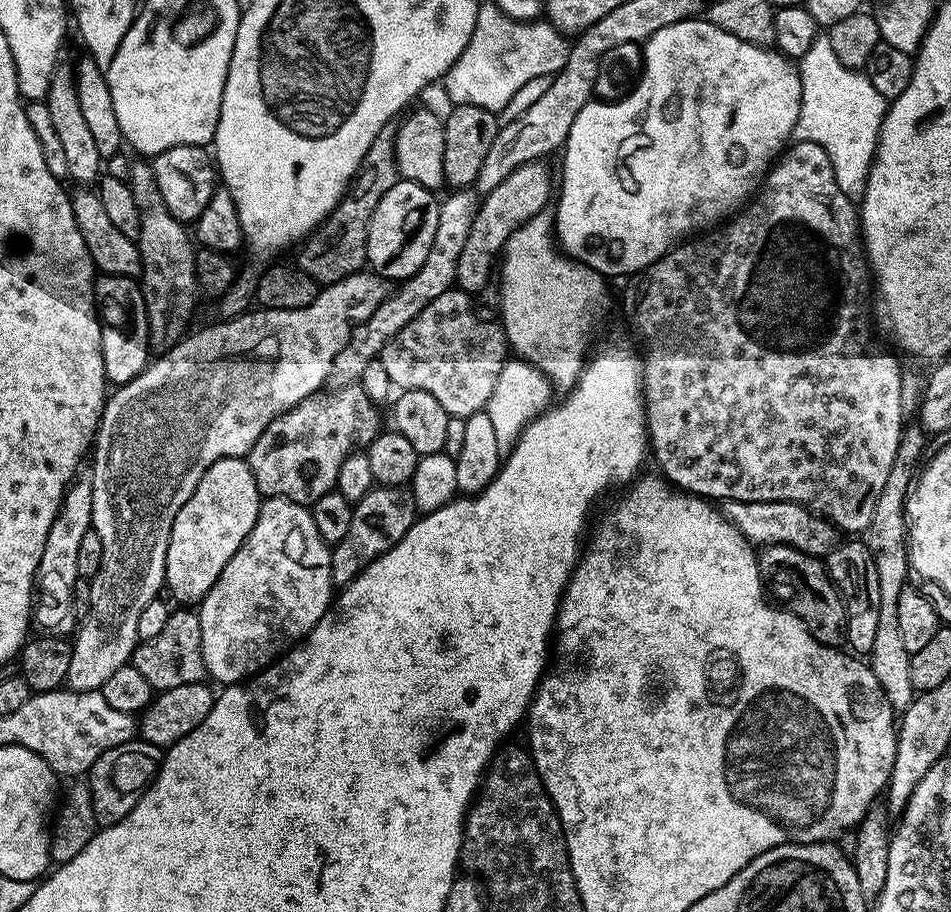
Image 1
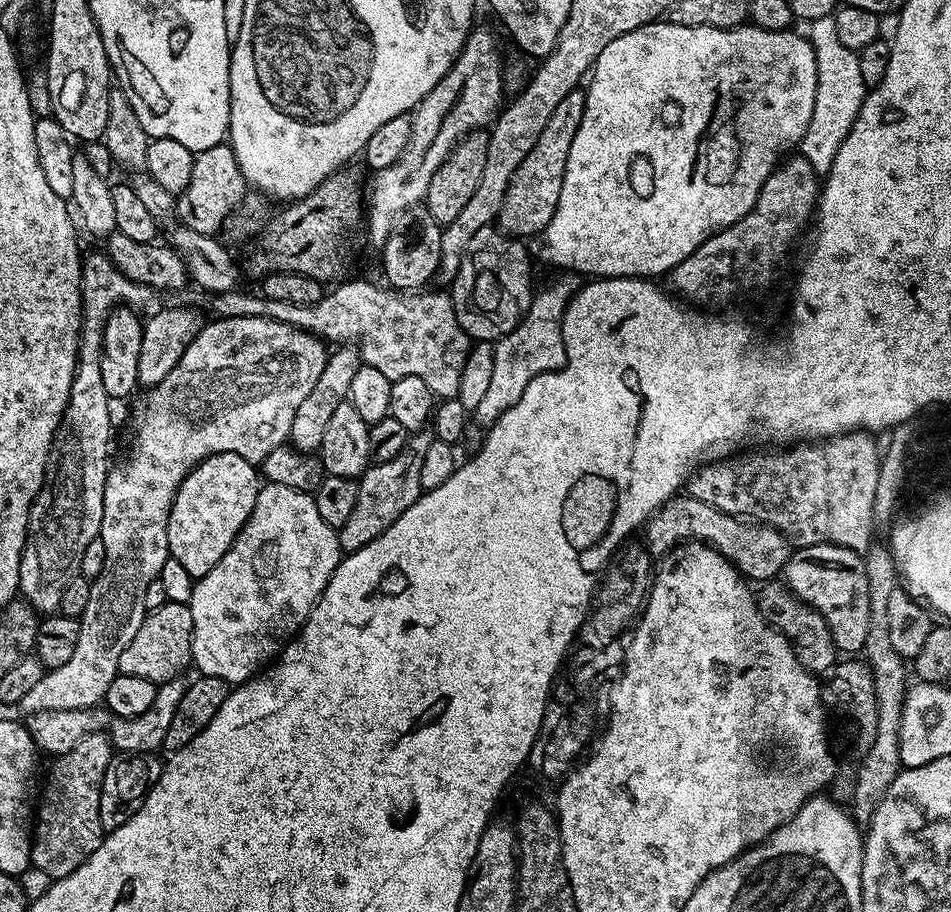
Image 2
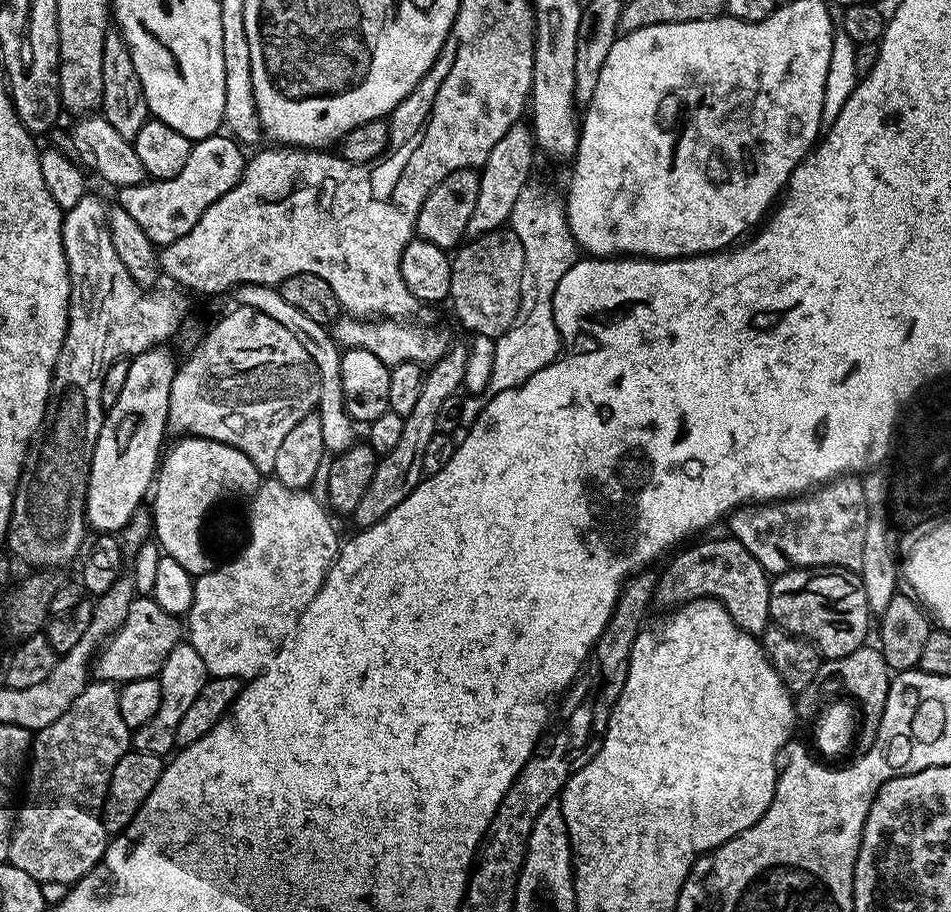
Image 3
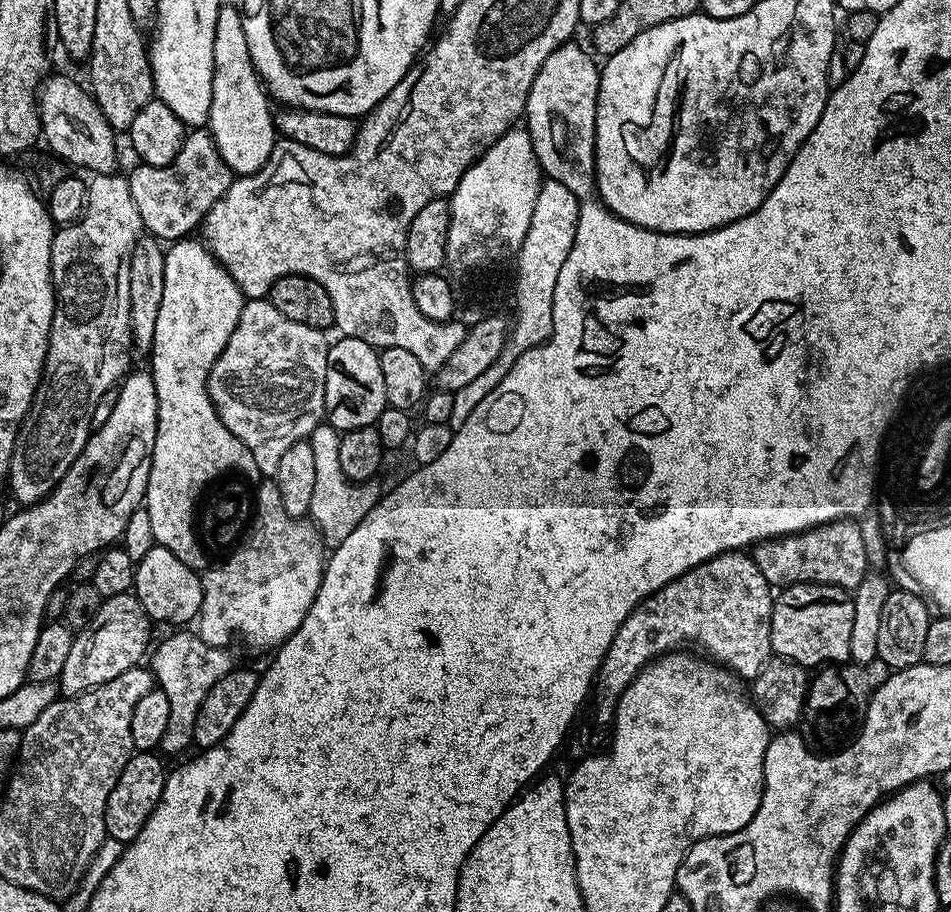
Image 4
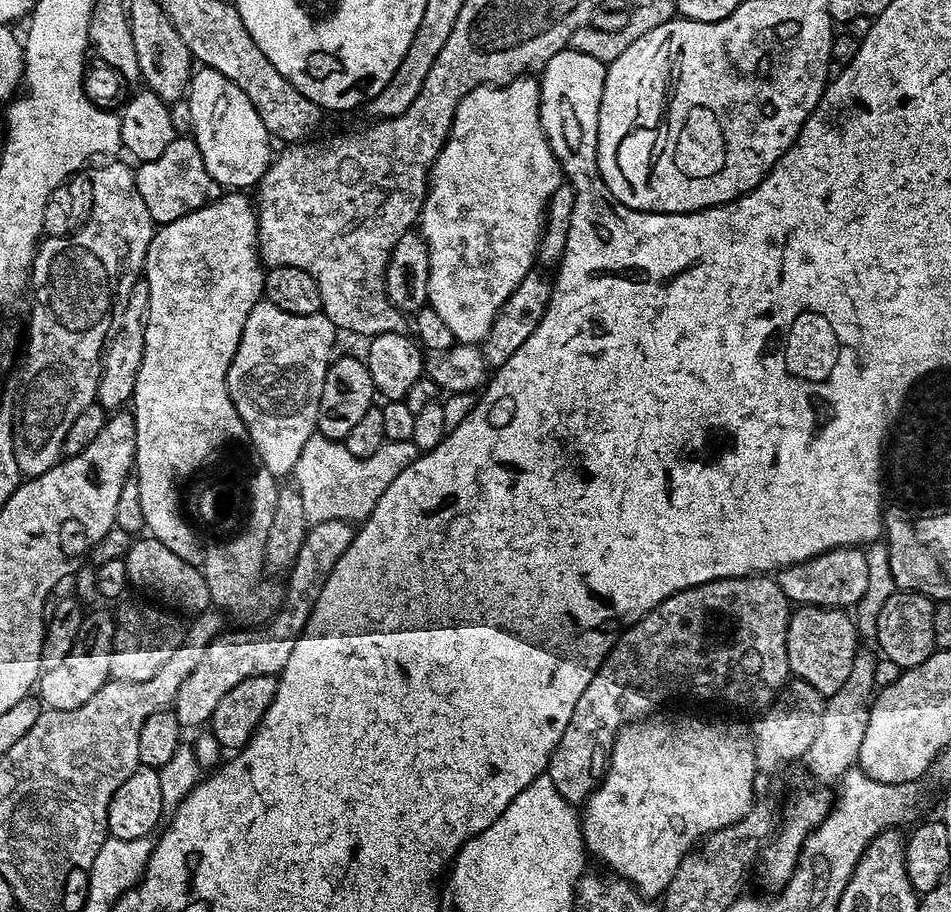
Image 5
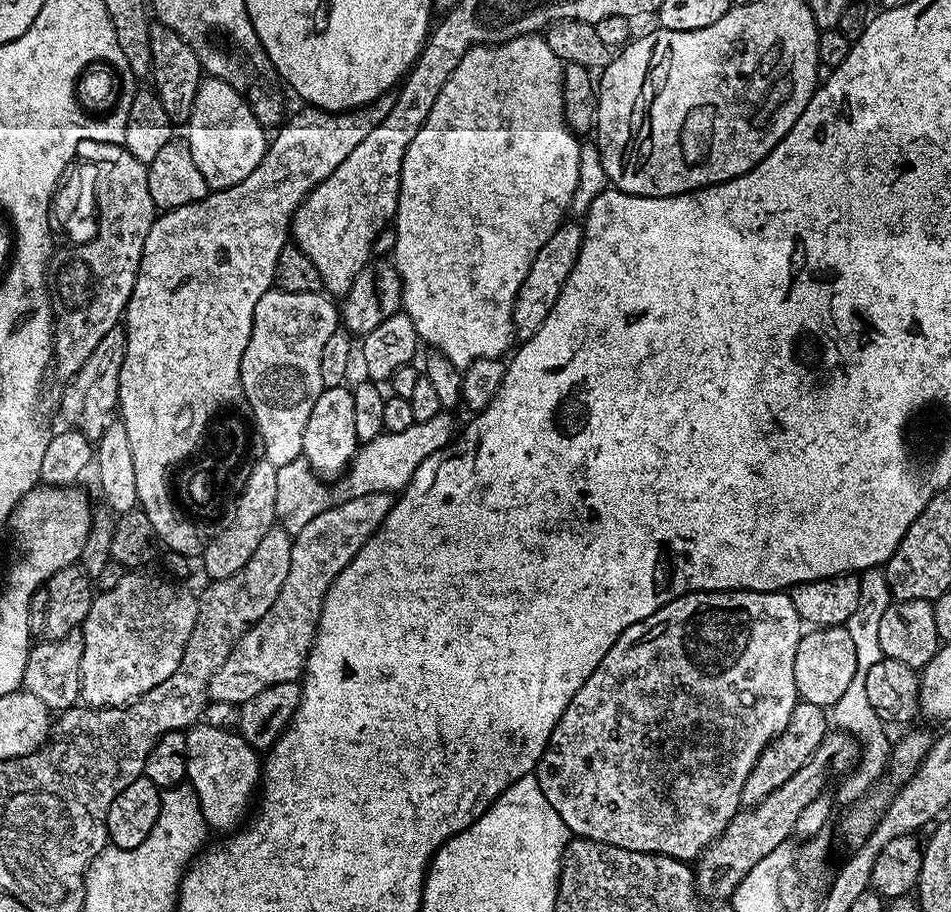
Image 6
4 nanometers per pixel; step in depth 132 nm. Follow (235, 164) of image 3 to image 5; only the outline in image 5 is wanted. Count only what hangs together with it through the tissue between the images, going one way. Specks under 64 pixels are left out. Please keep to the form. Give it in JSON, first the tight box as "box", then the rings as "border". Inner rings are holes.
{"box":[135,134,222,225],"border":[[[188,134],[177,135],[176,139],[158,154],[158,158],[143,161],[135,169],[138,194],[142,194],[142,202],[146,202],[146,210],[150,210],[153,225],[169,224],[222,195],[218,182],[206,170],[206,162],[202,160],[202,150],[198,150],[195,139]]]}

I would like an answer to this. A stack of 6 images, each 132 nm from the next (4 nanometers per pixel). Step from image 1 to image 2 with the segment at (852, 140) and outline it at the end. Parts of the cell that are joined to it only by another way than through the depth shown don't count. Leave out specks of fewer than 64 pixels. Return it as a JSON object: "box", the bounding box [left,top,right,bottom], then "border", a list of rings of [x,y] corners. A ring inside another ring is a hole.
{"box":[798,15,866,174],"border":[[[835,15],[813,20],[807,28],[806,35],[812,44],[814,62],[818,66],[818,82],[814,94],[814,114],[810,114],[810,126],[806,126],[806,134],[800,139],[798,152],[806,162],[810,162],[817,174],[827,174],[834,162],[834,154],[838,154],[838,146],[842,146],[850,126],[854,126],[858,110],[862,110],[866,87],[857,53],[838,42]]]}

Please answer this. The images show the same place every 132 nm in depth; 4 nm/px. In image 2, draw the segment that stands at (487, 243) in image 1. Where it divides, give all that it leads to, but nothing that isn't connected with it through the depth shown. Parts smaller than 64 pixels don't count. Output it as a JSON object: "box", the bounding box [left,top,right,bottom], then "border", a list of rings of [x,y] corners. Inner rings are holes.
{"box":[498,90,586,237],"border":[[[577,90],[566,94],[562,102],[550,114],[546,126],[534,142],[534,150],[522,158],[522,166],[514,170],[514,178],[510,178],[510,186],[506,190],[506,198],[502,198],[502,210],[498,217],[500,232],[510,237],[539,237],[546,230],[550,218],[554,218],[554,210],[558,206],[558,198],[562,198],[562,178],[566,178],[566,158],[570,158],[570,146],[574,142],[574,134],[578,134],[578,126],[582,124],[582,114],[586,110],[584,92]]]}

